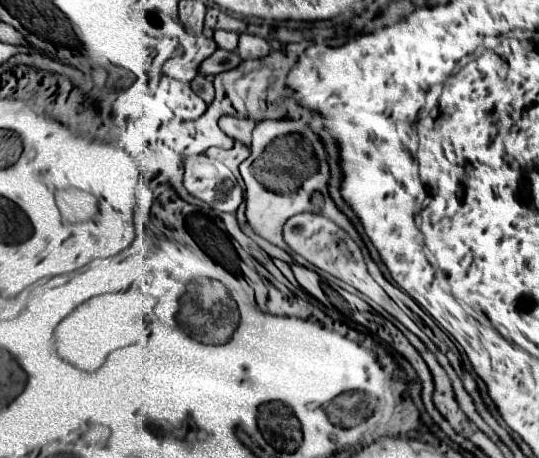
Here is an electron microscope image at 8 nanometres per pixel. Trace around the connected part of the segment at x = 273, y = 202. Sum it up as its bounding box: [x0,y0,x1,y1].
[239,120,361,248]

